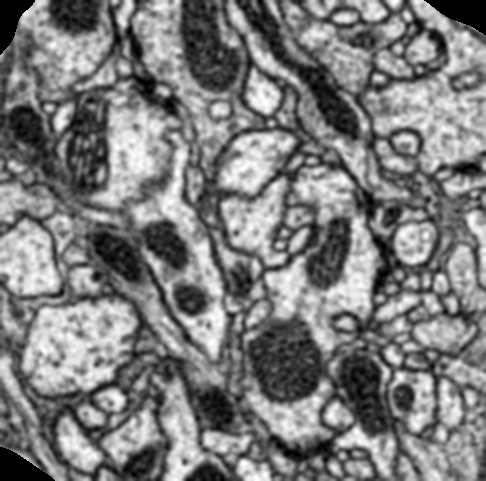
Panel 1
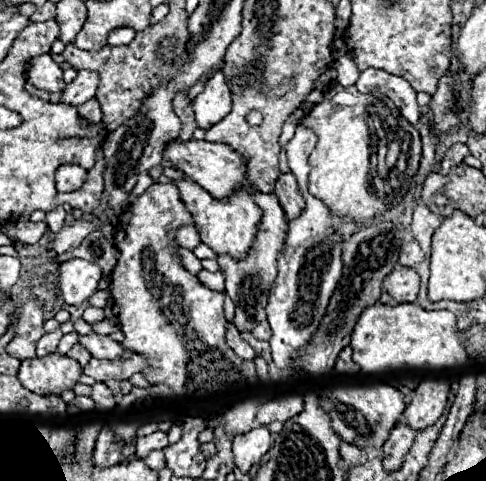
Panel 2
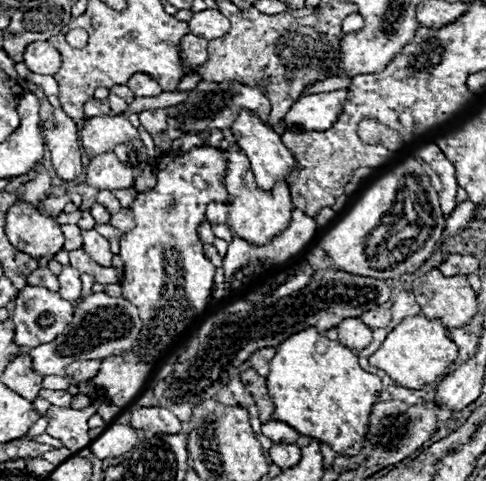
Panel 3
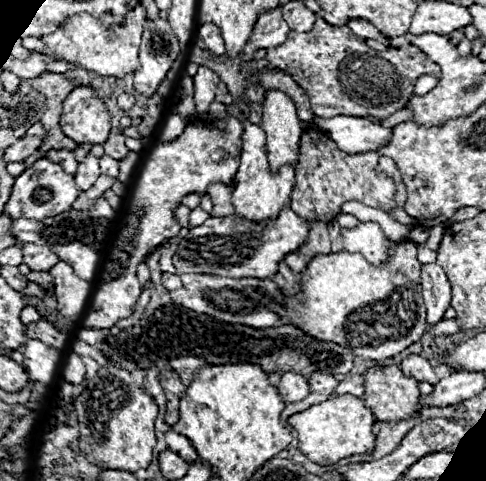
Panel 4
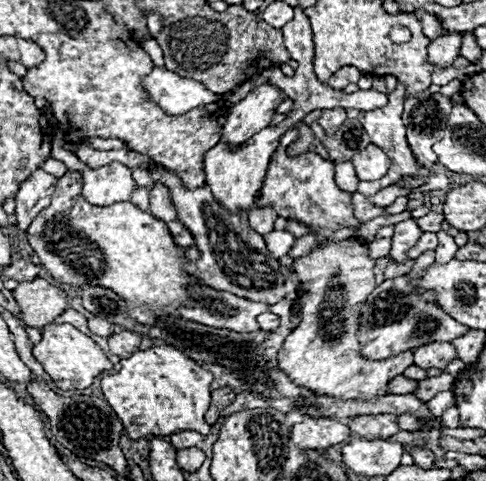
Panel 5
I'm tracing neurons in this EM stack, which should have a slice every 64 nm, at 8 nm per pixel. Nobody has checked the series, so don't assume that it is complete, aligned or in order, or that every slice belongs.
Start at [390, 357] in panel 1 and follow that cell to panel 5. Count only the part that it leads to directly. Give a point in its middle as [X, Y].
[445, 252]

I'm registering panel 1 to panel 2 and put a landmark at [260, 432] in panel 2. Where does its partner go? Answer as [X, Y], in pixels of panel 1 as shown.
[245, 463]

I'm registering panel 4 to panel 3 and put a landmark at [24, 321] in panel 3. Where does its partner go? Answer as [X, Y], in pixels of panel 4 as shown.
[22, 187]

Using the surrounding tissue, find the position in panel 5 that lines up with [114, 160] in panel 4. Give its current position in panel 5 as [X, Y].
[428, 232]

